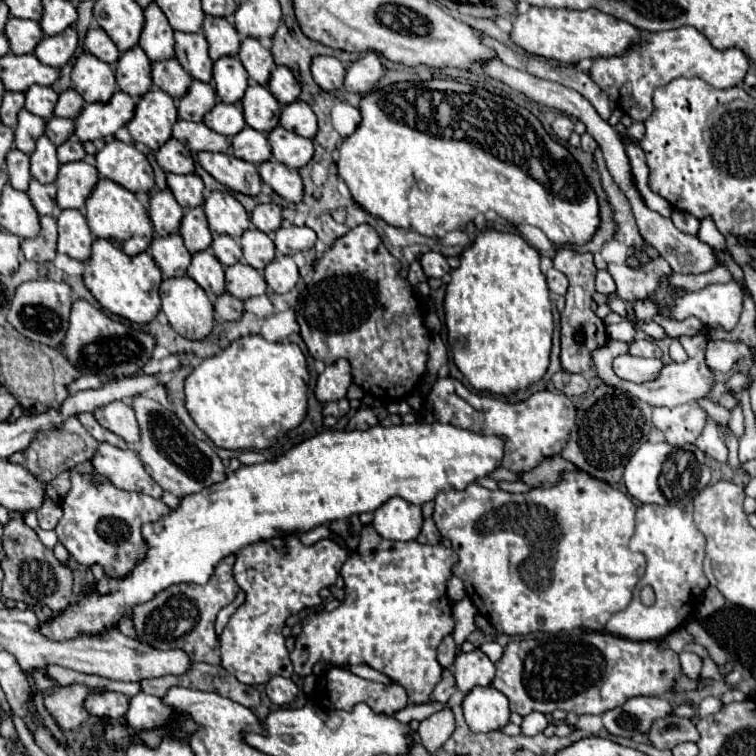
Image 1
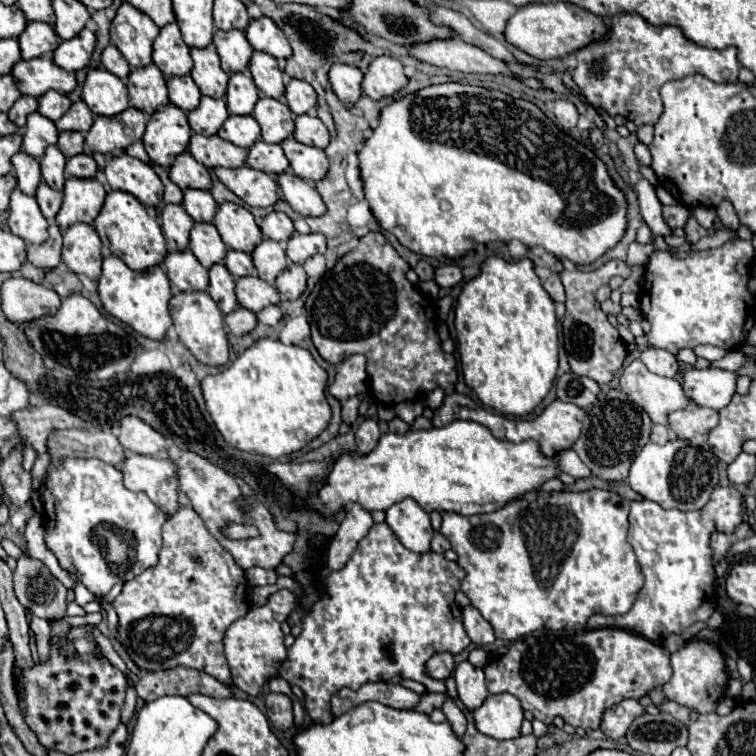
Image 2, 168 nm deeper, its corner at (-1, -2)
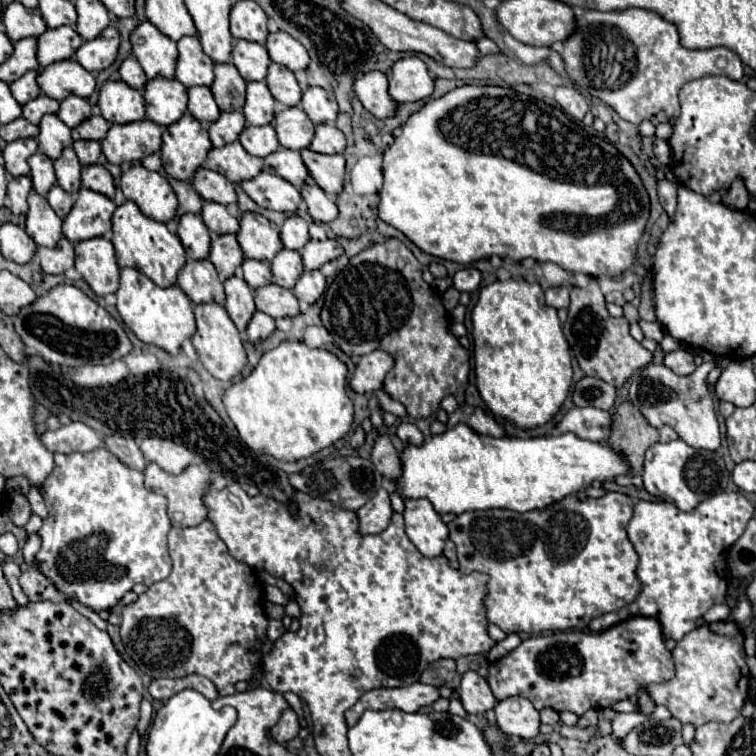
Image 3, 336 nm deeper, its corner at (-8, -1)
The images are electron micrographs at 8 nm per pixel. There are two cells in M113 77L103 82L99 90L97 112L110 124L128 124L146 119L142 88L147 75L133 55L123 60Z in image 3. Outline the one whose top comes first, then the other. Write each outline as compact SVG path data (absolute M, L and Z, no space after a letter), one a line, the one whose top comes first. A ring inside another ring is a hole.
M133 55L123 60L116 76L120 80L123 80L123 82L129 84L131 88L136 88L139 91L142 91L148 79L143 68L141 68L138 60Z
M117 77L103 82L98 99L95 108L110 124L128 124L146 119L142 91L131 88Z

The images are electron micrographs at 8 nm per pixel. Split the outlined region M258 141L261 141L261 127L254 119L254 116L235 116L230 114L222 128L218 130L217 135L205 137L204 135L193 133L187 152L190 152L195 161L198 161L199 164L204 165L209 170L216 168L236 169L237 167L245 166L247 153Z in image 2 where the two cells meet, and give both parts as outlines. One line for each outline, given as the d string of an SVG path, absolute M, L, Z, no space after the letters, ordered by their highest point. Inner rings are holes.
M230 114L230 117L226 119L217 134L222 139L246 150L250 150L254 144L261 141L261 127L254 119L254 116L235 116Z
M193 133L187 152L190 152L191 157L194 157L199 164L209 170L214 170L216 168L236 169L245 166L249 150L233 145L230 141L219 137L218 134L205 137Z

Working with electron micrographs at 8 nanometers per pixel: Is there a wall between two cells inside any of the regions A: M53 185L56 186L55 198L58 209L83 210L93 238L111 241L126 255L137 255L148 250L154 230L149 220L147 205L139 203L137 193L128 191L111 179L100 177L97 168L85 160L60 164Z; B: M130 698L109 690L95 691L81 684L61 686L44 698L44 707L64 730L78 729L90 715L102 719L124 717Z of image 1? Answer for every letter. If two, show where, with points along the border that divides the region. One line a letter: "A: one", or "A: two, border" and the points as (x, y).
A: two, border (100, 177), (86, 197), (83, 209)
B: two, border (94, 691), (81, 704), (90, 714)

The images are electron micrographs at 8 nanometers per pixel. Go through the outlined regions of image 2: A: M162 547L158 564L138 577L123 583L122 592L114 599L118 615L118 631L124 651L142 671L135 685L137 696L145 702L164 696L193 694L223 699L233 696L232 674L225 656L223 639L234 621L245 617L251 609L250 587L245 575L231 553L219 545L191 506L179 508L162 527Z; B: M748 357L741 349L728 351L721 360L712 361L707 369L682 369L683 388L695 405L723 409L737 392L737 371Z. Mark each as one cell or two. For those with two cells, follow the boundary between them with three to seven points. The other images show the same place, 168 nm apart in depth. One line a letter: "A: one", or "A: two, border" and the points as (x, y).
A: two, border (142, 672), (169, 669), (181, 665), (207, 672), (215, 679), (230, 686)
B: two, border (709, 367), (723, 368), (736, 372)

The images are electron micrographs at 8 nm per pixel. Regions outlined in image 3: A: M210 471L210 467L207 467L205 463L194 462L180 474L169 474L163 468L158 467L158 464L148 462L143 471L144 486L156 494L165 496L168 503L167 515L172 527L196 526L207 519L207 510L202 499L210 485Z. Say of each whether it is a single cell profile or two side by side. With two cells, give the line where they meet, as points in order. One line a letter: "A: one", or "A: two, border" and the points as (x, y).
A: one

